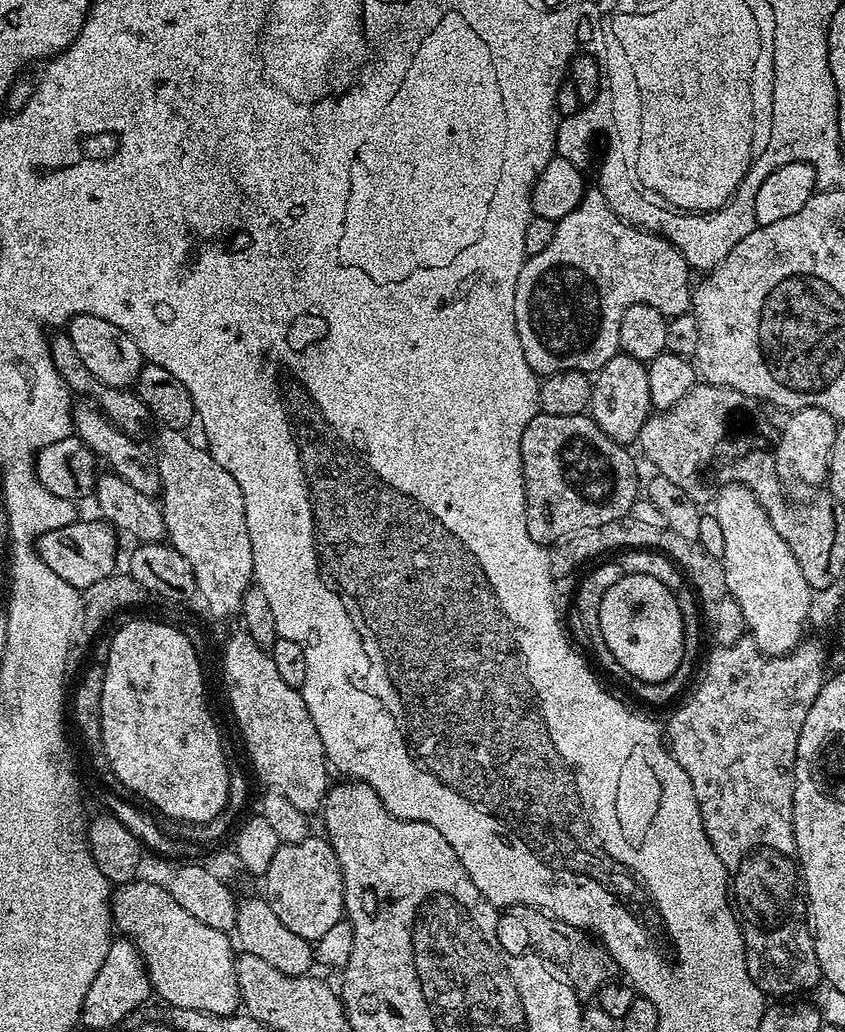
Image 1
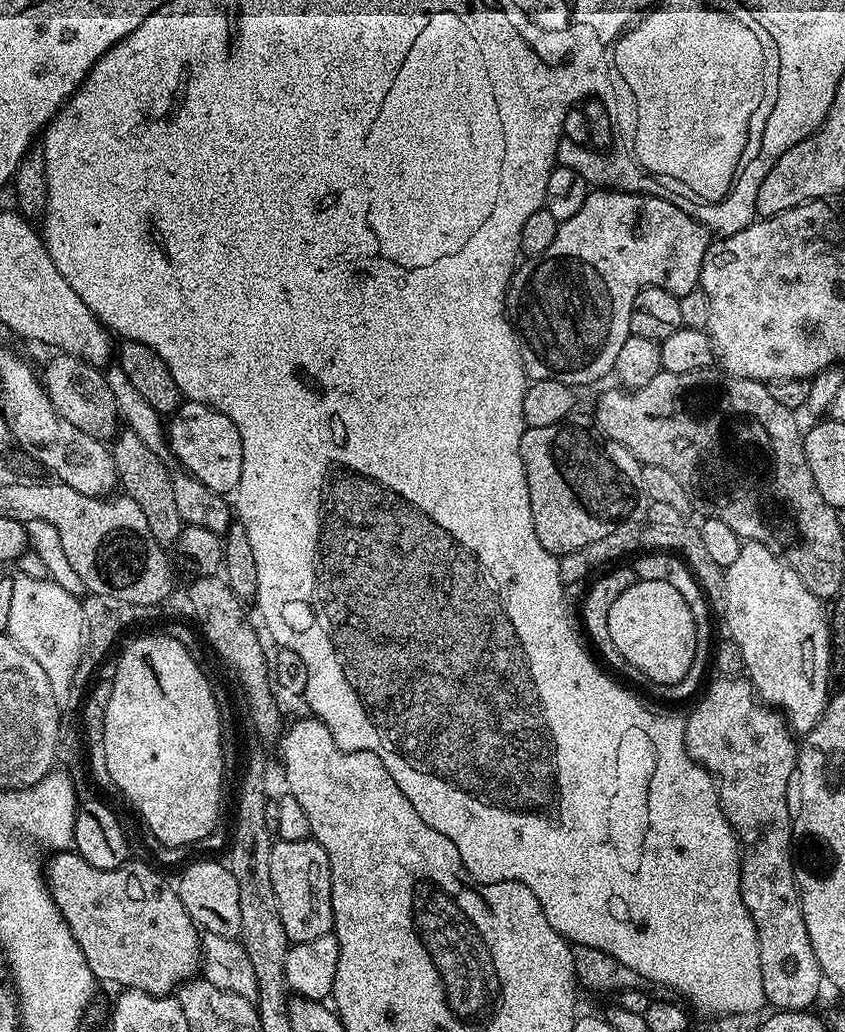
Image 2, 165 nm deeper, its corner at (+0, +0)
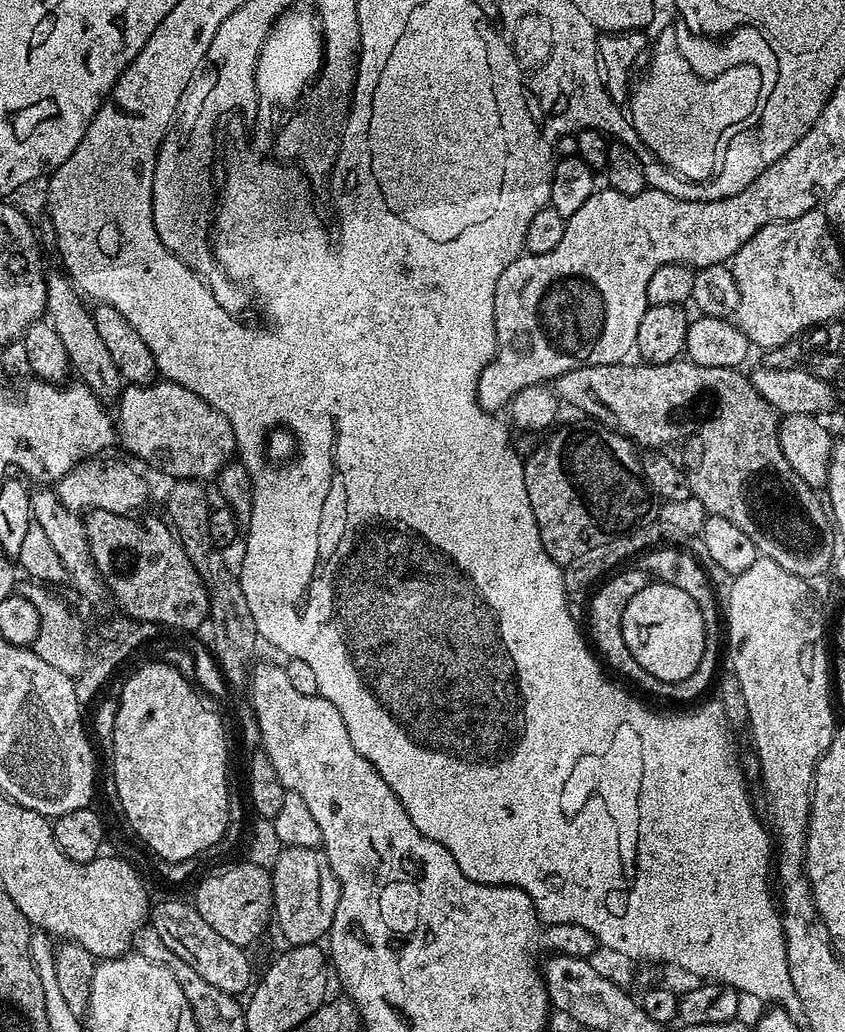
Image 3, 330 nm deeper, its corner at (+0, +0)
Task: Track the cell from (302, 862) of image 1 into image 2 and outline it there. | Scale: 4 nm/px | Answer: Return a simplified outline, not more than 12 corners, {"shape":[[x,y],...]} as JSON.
{"shape":[[311,838],[277,839],[270,882],[292,944],[333,931],[332,871]]}

